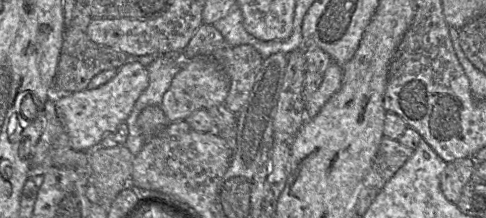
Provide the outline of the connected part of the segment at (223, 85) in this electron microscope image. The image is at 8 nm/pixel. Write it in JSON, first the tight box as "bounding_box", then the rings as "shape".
{"bounding_box":[160,57,229,123],"shape":[[[194,57],[175,75],[165,92],[160,108],[169,123],[185,121],[192,113],[208,111],[224,104],[229,92],[229,79],[212,57]]]}

